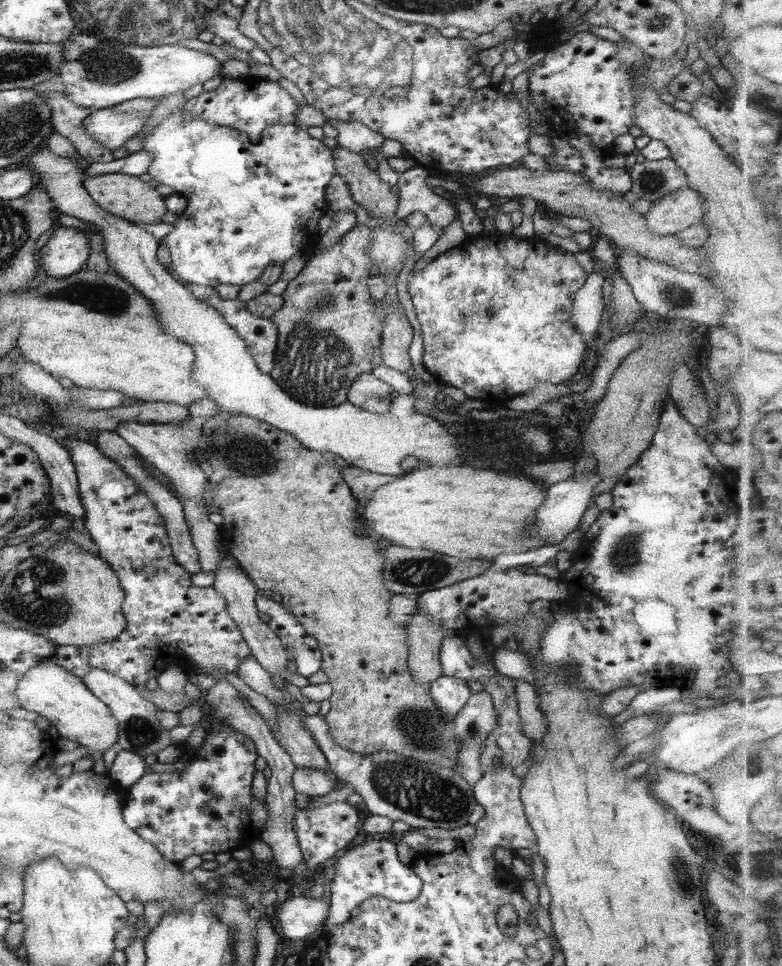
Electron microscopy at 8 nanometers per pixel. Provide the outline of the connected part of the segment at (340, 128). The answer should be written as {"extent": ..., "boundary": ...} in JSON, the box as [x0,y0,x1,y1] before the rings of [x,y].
{"extent":[329,119,385,153],"boundary":[[[330,119],[329,124],[338,131],[337,144],[354,153],[364,153],[369,149],[382,147],[385,142],[382,134],[364,126],[360,121]]]}

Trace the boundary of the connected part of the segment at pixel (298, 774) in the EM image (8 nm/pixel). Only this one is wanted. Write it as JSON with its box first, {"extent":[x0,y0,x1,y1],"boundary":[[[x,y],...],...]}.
{"extent":[290,767,342,797],"boundary":[[[303,767],[296,769],[296,772],[292,772],[290,779],[292,779],[294,792],[307,794],[309,797],[324,796],[324,794],[328,794],[328,792],[332,792],[342,785],[340,780],[331,773]]]}

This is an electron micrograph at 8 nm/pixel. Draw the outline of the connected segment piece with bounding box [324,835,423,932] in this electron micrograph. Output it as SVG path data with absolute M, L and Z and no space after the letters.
M368 835L363 844L350 848L335 861L336 872L330 881L330 912L325 920L326 932L350 918L350 911L370 896L382 896L393 902L413 902L421 894L423 880L398 859L396 843L391 837Z

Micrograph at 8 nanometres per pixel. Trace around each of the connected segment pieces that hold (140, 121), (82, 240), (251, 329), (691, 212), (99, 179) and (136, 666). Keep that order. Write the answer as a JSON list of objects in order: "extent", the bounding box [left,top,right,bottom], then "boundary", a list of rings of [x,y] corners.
[{"extent":[82,98,158,152],"boundary":[[[134,98],[110,108],[92,110],[82,121],[85,134],[113,152],[139,134],[158,101],[154,98]]]},{"extent":[39,226,90,278],"boundary":[[[55,226],[50,239],[39,249],[39,269],[42,276],[65,278],[82,271],[90,256],[90,240],[76,227]]]},{"extent":[188,284,279,374],"boundary":[[[190,284],[188,289],[192,291],[194,297],[198,297],[200,301],[204,301],[204,303],[208,303],[208,305],[214,305],[214,307],[224,315],[226,322],[230,323],[230,326],[236,329],[238,336],[246,341],[248,351],[250,351],[250,354],[254,357],[258,369],[264,374],[270,374],[274,368],[274,357],[279,338],[276,323],[271,318],[260,318],[260,316],[254,316],[254,314],[248,310],[248,307],[246,307],[245,301],[238,300],[237,298],[224,300],[224,298],[216,292],[216,289],[211,288],[210,286],[196,286]]]},{"extent":[645,188,705,236],"boundary":[[[682,188],[665,194],[652,204],[645,215],[645,224],[658,236],[670,236],[693,225],[700,225],[705,203],[698,192]]]},{"extent":[83,173,167,227],"boundary":[[[119,173],[85,177],[83,186],[103,210],[141,227],[160,224],[163,222],[162,217],[167,213],[165,199],[156,191],[155,185],[142,182],[138,177]]]},{"extent":[57,436,251,686],"boundary":[[[70,436],[66,437],[66,446],[68,446],[68,450],[70,450],[70,454],[72,454],[71,459],[74,462],[75,472],[77,474],[77,483],[78,490],[80,493],[80,499],[82,499],[82,505],[84,505],[84,524],[85,530],[90,534],[95,546],[98,548],[98,556],[102,557],[110,568],[114,570],[116,576],[119,578],[120,586],[122,590],[124,590],[125,599],[122,603],[122,613],[124,614],[125,619],[127,620],[126,627],[120,636],[116,637],[114,640],[110,642],[103,642],[103,644],[94,644],[93,646],[57,646],[57,666],[60,666],[66,671],[70,671],[70,673],[75,674],[77,678],[80,680],[83,678],[83,674],[86,671],[90,671],[90,669],[100,668],[104,669],[123,680],[126,680],[129,684],[134,686],[142,685],[148,682],[150,679],[157,679],[158,676],[166,670],[166,668],[172,665],[179,665],[183,667],[186,671],[189,672],[205,672],[208,674],[210,669],[222,669],[226,671],[226,674],[230,672],[236,673],[238,671],[238,666],[240,665],[241,660],[245,660],[251,656],[251,651],[249,647],[244,642],[241,631],[238,629],[238,626],[234,623],[234,620],[229,616],[228,608],[226,602],[226,598],[222,596],[215,588],[212,587],[198,587],[192,585],[191,578],[192,574],[190,572],[186,572],[178,562],[176,562],[176,558],[172,556],[172,548],[170,548],[170,538],[168,538],[168,530],[166,530],[166,526],[162,524],[162,516],[158,514],[158,510],[156,510],[156,506],[148,496],[146,496],[146,492],[142,492],[130,478],[128,478],[128,474],[122,470],[122,466],[118,466],[114,460],[110,460],[107,456],[104,456],[98,447],[94,445],[94,442],[86,442],[84,440],[79,440],[78,438],[71,438]]]}]

